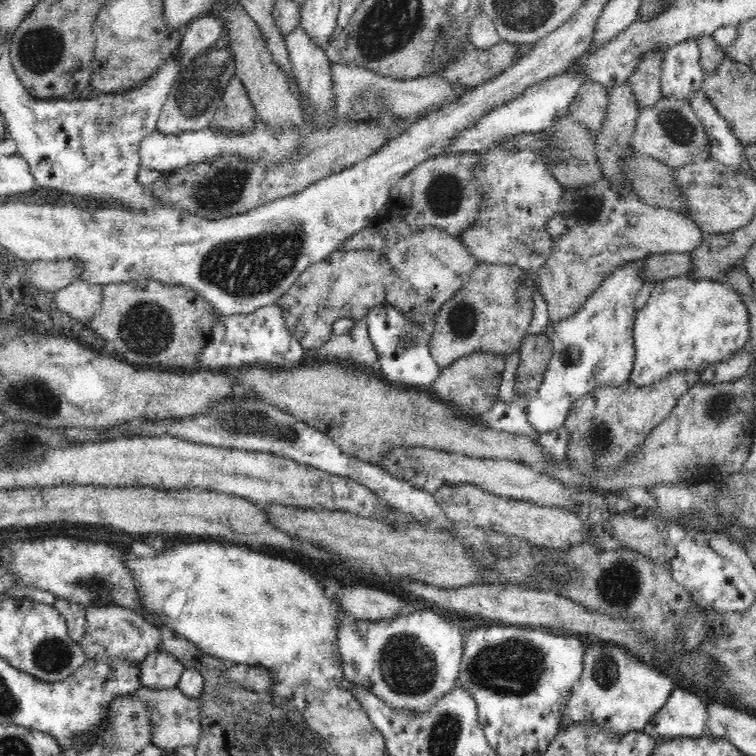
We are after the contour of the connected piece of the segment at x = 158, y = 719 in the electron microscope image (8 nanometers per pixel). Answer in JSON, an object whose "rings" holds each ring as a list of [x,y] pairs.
{"rings":[[[142,685],[132,694],[151,710],[152,746],[170,751],[179,747],[196,747],[202,738],[200,717],[201,708],[196,697],[186,696],[177,686],[174,688],[154,689]]]}

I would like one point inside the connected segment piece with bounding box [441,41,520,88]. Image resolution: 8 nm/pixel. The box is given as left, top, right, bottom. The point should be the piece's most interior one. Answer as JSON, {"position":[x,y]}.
{"position":[476,67]}

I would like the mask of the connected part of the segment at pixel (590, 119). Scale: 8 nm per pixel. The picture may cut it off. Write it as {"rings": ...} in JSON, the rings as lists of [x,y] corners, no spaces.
{"rings":[[[587,80],[569,108],[572,117],[576,117],[578,122],[596,136],[603,130],[607,118],[607,90],[603,84]]]}

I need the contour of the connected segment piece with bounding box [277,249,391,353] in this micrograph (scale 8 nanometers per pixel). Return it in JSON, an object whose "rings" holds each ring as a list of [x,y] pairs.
{"rings":[[[336,250],[324,261],[304,270],[298,282],[280,297],[277,305],[282,309],[288,330],[309,353],[328,342],[338,318],[362,319],[371,308],[384,304],[390,277],[391,265],[378,251]]]}

